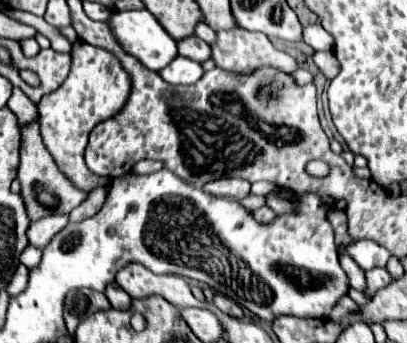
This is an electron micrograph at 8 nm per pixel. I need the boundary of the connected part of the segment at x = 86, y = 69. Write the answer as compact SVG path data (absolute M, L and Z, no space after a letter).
M78 40L72 44L72 68L66 84L56 88L54 94L42 96L38 102L40 134L44 146L52 154L60 172L64 172L64 176L82 192L90 192L98 186L104 188L104 176L92 174L84 162L88 134L96 124L108 120L110 116L116 116L124 108L130 98L130 90L132 76L124 72L120 60L112 52Z

